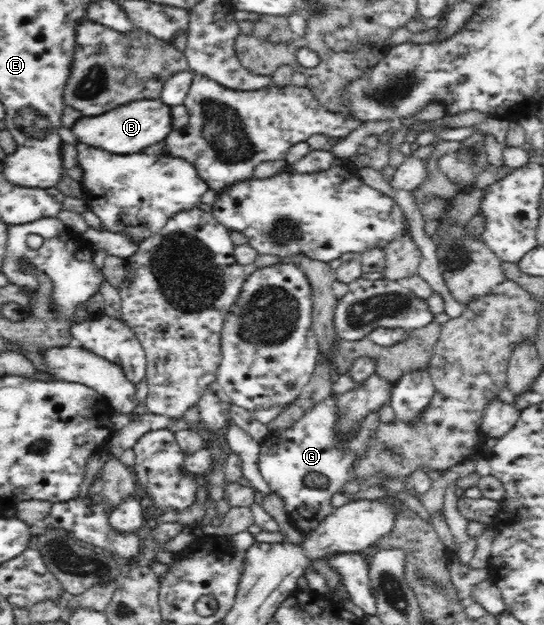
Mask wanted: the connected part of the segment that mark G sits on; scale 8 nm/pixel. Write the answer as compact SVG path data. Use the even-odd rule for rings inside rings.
M336 397L319 402L311 411L302 415L292 428L270 433L266 436L260 447L258 459L260 473L270 486L270 491L284 500L288 523L298 529L302 537L315 530L318 524L325 520L326 516L334 513L332 497L341 491L341 487L347 481L355 479L353 463L366 453L366 447L370 447L370 443L374 441L376 431L378 431L376 427L381 422L379 419L380 410L375 410L372 414L366 415L364 421L354 429L354 431L357 431L354 436L342 440L340 432L336 430L336 421L338 421L336 409L338 409Z

